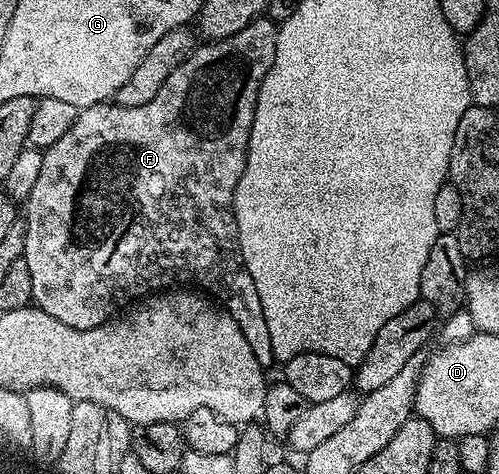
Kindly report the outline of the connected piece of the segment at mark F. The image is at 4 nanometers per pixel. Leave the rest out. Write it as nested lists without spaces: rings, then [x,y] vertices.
[[[261,16],[250,24],[246,24],[246,28],[242,28],[242,32],[234,32],[234,36],[208,40],[197,45],[190,57],[182,64],[178,64],[178,68],[174,68],[174,72],[170,72],[166,84],[162,84],[162,88],[158,88],[158,96],[154,96],[154,100],[150,100],[138,108],[117,106],[111,101],[99,102],[93,106],[83,107],[77,113],[70,132],[66,132],[66,136],[62,136],[62,140],[58,140],[58,144],[54,144],[49,150],[44,151],[42,172],[38,172],[38,181],[34,183],[34,188],[30,191],[30,196],[22,210],[23,258],[27,267],[30,268],[30,279],[33,285],[32,302],[42,312],[54,316],[54,320],[62,320],[62,324],[70,324],[70,328],[89,330],[95,326],[104,325],[121,308],[151,295],[153,292],[163,292],[177,284],[187,284],[189,287],[207,292],[223,309],[228,311],[229,316],[238,324],[238,328],[242,328],[242,336],[246,336],[246,344],[250,344],[250,352],[254,352],[254,360],[258,360],[260,367],[268,368],[268,365],[276,362],[274,344],[270,344],[270,328],[267,326],[266,316],[262,312],[262,300],[258,296],[258,288],[254,288],[252,277],[249,276],[246,264],[242,260],[240,241],[238,240],[238,224],[232,205],[238,188],[238,180],[242,180],[242,172],[246,168],[248,141],[254,124],[254,112],[260,85],[270,64],[274,64],[277,48],[277,23],[267,16]]]

